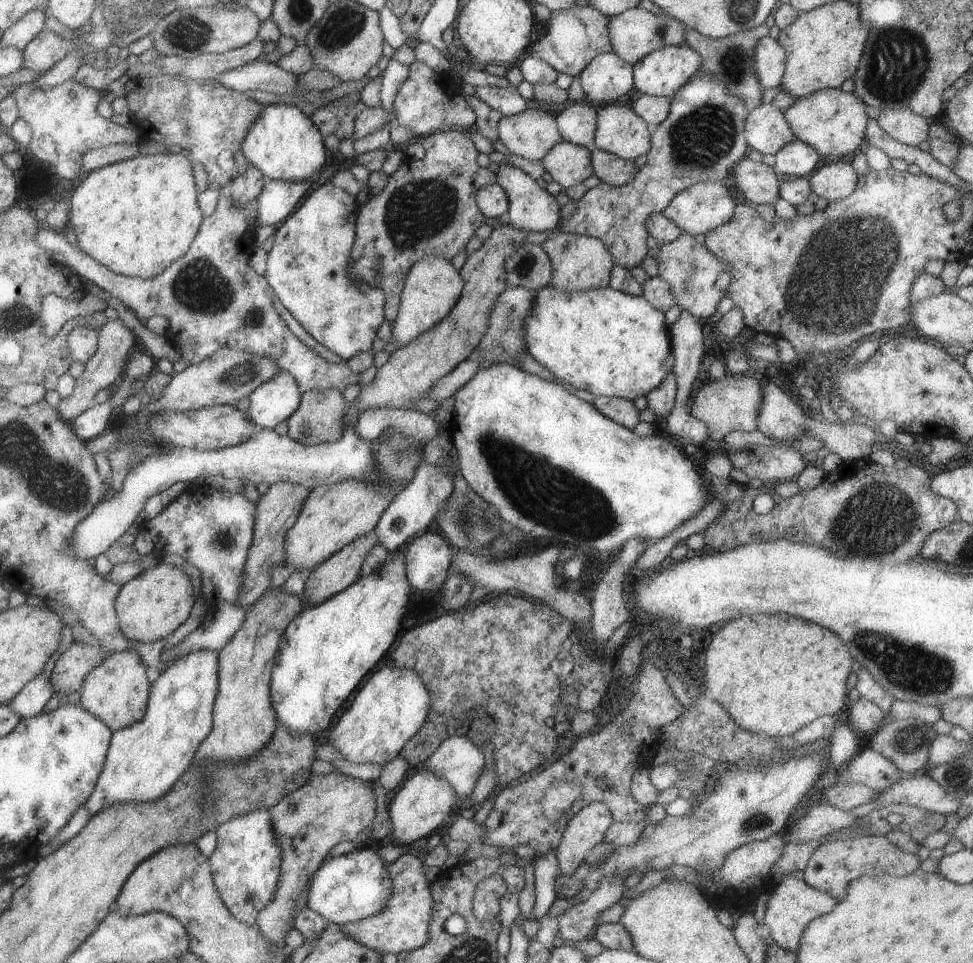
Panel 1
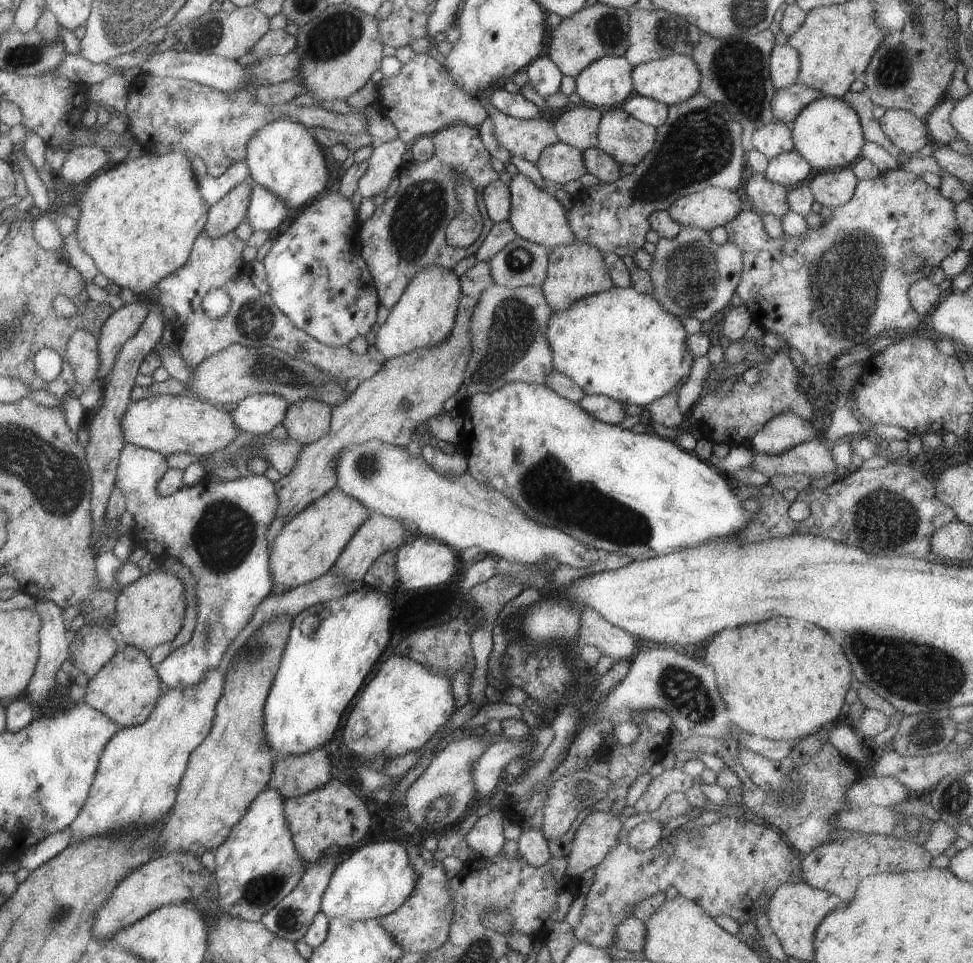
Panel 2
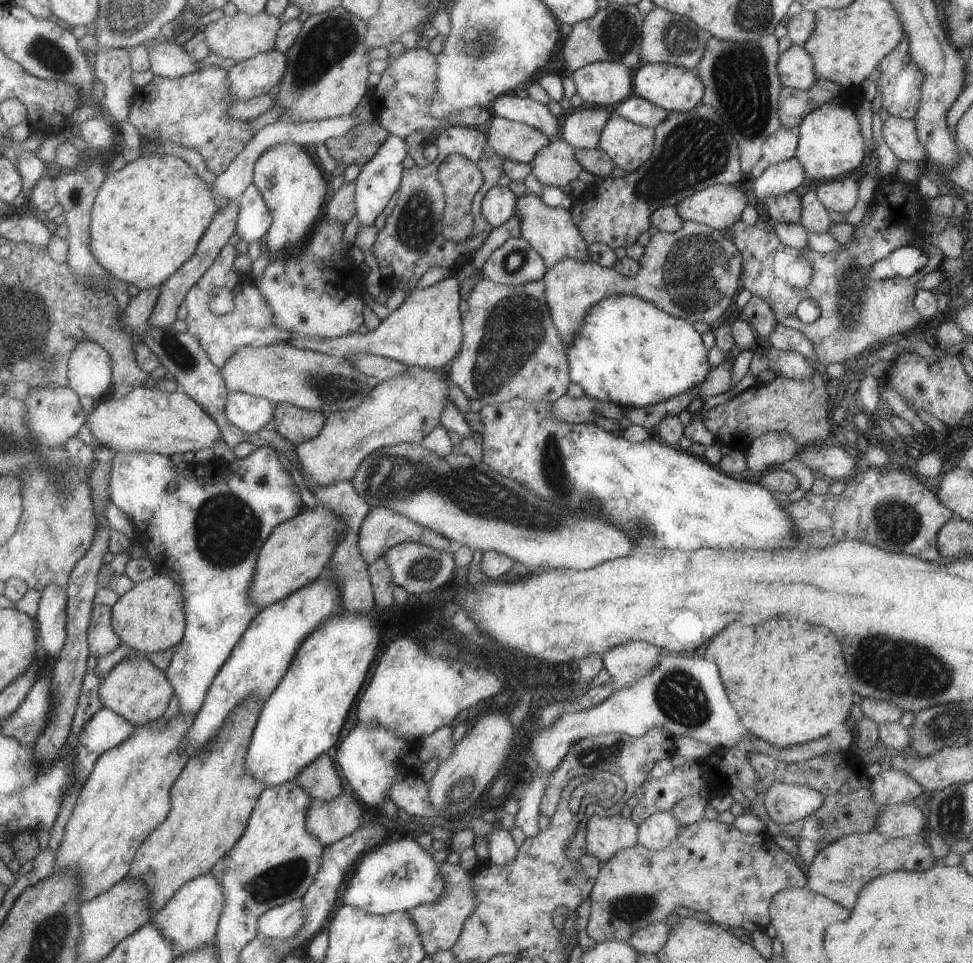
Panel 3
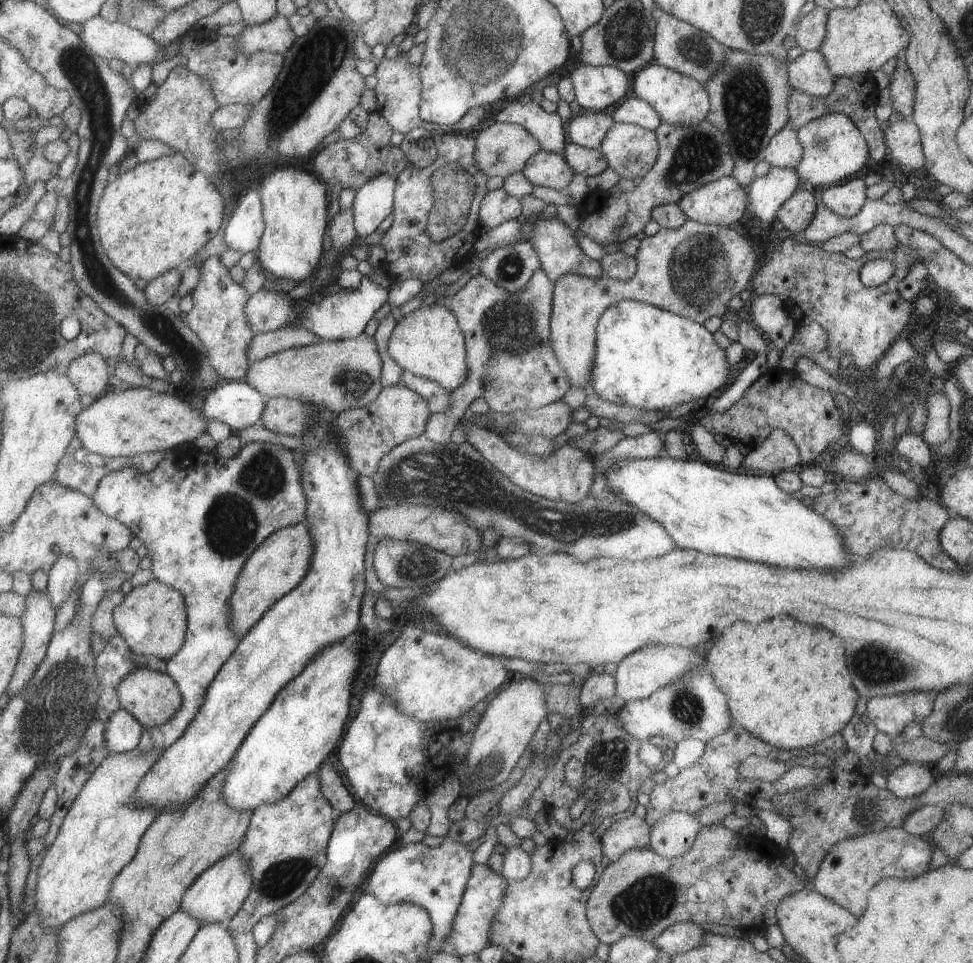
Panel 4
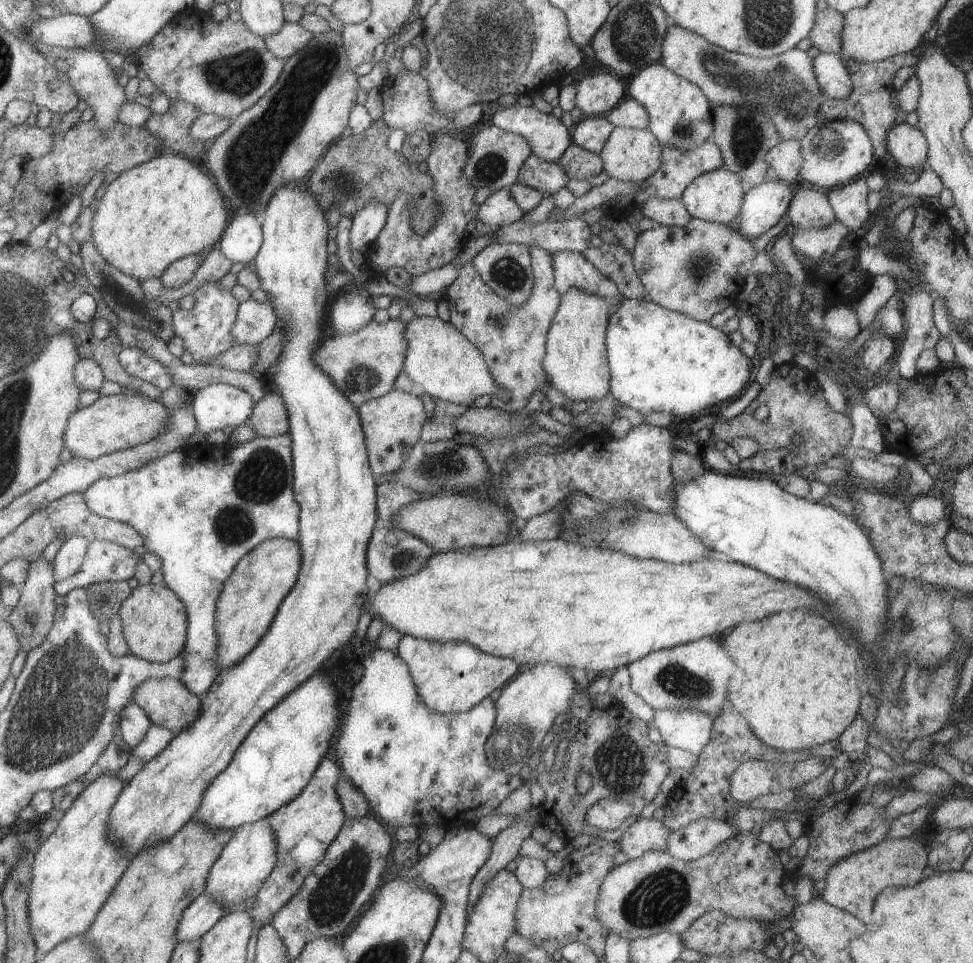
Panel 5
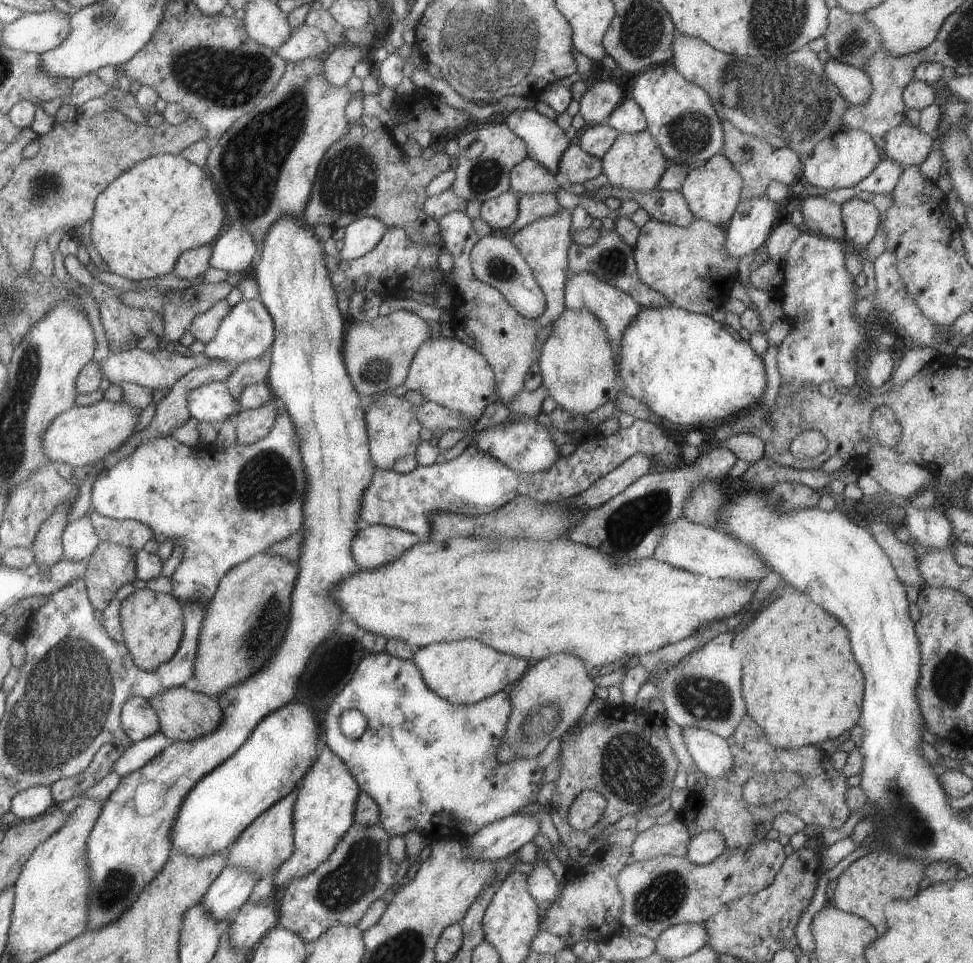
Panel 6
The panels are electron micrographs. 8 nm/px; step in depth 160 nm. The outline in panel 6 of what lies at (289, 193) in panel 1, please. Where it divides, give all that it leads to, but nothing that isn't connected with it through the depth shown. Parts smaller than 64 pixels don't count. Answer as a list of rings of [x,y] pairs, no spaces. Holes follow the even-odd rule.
[[[227,226],[211,245],[209,267],[226,273],[247,274],[259,253],[255,238],[246,229]]]

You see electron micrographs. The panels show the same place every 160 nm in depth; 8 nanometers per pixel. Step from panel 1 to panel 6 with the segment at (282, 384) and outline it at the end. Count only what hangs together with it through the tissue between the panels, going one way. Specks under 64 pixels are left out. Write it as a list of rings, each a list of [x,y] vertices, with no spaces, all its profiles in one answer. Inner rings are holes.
[[[224,382],[201,384],[187,392],[186,409],[190,417],[196,421],[204,421],[219,425],[226,419],[231,419],[241,408],[233,402]]]

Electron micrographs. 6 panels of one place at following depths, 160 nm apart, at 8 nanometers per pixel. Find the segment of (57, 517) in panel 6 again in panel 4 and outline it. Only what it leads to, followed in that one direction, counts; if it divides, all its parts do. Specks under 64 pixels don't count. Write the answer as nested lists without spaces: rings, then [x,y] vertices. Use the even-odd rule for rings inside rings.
[[[29,591],[25,596],[25,608],[19,617],[24,634],[14,671],[6,686],[8,698],[13,698],[27,686],[39,663],[45,658],[46,648],[53,630],[55,609],[44,591]]]

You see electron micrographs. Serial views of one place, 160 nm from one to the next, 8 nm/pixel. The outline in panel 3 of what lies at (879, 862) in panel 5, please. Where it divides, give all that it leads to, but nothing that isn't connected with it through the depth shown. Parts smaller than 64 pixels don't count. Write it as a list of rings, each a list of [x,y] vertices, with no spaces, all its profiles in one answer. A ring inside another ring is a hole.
[[[871,830],[866,833],[849,833],[829,843],[817,851],[809,866],[803,867],[803,870],[809,889],[851,910],[859,890],[872,878],[889,871],[924,871],[935,863],[923,836],[917,834],[891,838]]]

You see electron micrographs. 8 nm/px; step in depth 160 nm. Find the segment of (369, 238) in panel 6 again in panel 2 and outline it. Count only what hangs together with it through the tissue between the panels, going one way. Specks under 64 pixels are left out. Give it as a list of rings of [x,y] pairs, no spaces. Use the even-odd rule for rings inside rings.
[[[399,138],[374,143],[373,152],[367,158],[367,169],[357,182],[357,194],[361,198],[372,200],[374,196],[384,192],[403,166],[401,156],[407,149],[405,142]]]

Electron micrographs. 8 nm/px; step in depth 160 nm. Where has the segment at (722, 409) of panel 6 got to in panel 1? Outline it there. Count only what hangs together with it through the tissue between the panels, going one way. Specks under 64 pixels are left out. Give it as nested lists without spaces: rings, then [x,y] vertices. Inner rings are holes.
[[[547,285],[534,292],[530,313],[522,324],[522,339],[529,356],[546,368],[555,380],[594,396],[633,400],[654,389],[664,374],[672,370],[673,355],[663,318],[663,313],[642,296],[631,296],[609,285],[579,292],[559,291]]]

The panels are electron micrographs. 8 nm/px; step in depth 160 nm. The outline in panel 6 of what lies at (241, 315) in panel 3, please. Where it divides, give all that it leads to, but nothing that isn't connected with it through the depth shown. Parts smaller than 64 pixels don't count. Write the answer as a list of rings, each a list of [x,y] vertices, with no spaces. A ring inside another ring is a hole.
[[[226,300],[215,302],[206,312],[197,314],[193,318],[193,322],[187,326],[187,332],[193,336],[195,341],[202,342],[204,345],[215,337],[217,328],[221,320],[229,314],[231,307],[228,306]]]

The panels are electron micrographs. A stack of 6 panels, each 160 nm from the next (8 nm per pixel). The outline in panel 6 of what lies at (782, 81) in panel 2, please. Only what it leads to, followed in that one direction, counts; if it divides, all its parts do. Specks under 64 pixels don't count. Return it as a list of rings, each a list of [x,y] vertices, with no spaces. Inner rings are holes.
[[[833,59],[822,65],[826,78],[839,90],[848,105],[861,106],[869,102],[871,80],[862,69],[843,64]]]

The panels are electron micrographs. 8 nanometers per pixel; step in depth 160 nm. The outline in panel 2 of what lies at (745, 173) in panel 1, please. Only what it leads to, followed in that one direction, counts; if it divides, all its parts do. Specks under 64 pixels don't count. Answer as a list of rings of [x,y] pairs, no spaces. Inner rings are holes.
[[[752,173],[747,178],[744,191],[753,205],[752,208],[759,210],[763,215],[773,215],[781,220],[789,212],[788,190],[769,182],[763,173]]]

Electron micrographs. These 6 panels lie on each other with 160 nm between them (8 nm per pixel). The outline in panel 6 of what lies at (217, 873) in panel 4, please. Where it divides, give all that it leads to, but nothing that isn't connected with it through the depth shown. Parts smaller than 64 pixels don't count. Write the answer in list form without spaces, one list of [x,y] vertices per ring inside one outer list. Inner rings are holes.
[[[299,785],[295,786],[289,794],[277,800],[275,804],[269,806],[262,814],[259,814],[241,834],[235,838],[235,842],[226,850],[226,866],[239,866],[247,868],[257,874],[257,878],[262,879],[269,876],[273,870],[277,871],[283,862],[291,856],[293,851],[293,804],[297,798]]]

